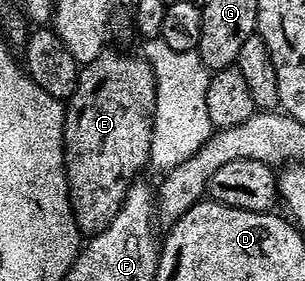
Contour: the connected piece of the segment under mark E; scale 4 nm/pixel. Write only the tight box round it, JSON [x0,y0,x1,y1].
[64,63,156,234]

